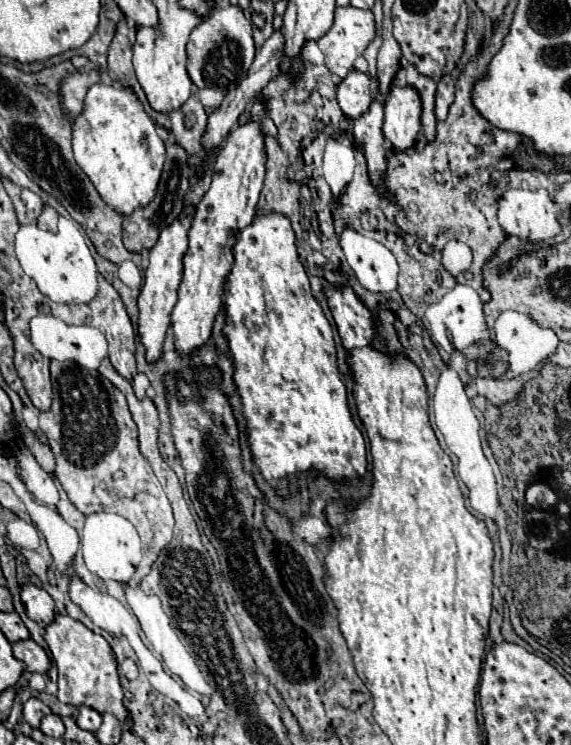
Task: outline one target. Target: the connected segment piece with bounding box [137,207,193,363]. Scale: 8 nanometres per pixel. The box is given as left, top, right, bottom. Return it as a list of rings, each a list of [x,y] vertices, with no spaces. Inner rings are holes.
[[[185,207],[181,217],[173,225],[169,225],[165,231],[161,231],[157,245],[149,251],[149,267],[145,271],[145,281],[137,299],[137,307],[139,307],[137,333],[145,347],[147,363],[155,363],[163,355],[163,343],[169,329],[169,313],[177,301],[177,285],[181,281],[181,271],[183,271],[181,259],[187,251],[187,231],[191,225],[191,217],[193,217],[193,209]]]

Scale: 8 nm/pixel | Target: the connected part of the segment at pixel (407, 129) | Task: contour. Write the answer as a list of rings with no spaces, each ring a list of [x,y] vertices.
[[[391,87],[391,95],[385,101],[385,121],[383,121],[383,137],[393,145],[393,151],[407,151],[415,145],[419,129],[421,129],[421,101],[413,87]]]

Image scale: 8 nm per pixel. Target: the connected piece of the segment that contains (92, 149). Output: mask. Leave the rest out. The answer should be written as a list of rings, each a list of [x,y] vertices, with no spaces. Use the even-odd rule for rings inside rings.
[[[95,83],[89,87],[83,113],[73,123],[73,153],[101,199],[119,215],[127,217],[137,207],[153,201],[163,173],[165,145],[131,89],[115,89],[113,83]]]

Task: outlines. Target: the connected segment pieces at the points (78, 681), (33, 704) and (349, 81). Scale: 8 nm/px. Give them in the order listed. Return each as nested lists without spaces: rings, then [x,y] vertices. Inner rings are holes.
[[[55,615],[53,623],[45,627],[45,641],[59,669],[59,695],[57,697],[61,703],[67,703],[73,707],[87,705],[99,713],[109,711],[111,715],[119,719],[127,717],[131,725],[131,717],[123,707],[123,689],[119,685],[115,655],[109,643],[101,635],[95,635],[83,623],[67,615]]]
[[[31,697],[31,699],[23,705],[23,717],[25,717],[25,721],[27,721],[31,727],[39,727],[41,719],[43,719],[45,715],[49,715],[49,713],[51,713],[51,709],[49,709],[43,701],[39,701],[37,697]]]
[[[351,71],[337,89],[337,101],[347,119],[359,119],[373,101],[371,81],[365,73]]]

